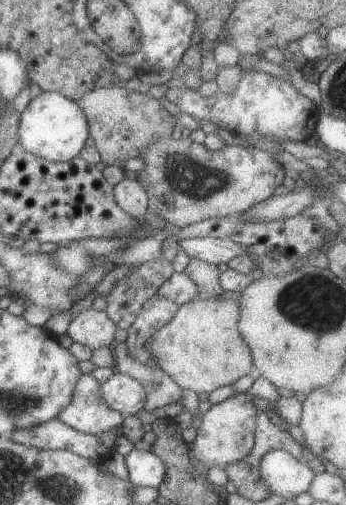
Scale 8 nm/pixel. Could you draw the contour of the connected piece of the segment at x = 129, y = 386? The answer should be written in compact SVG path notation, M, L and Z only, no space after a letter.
M114 371L106 381L98 385L102 401L123 415L136 414L143 409L146 391L141 383L138 383L128 375Z

